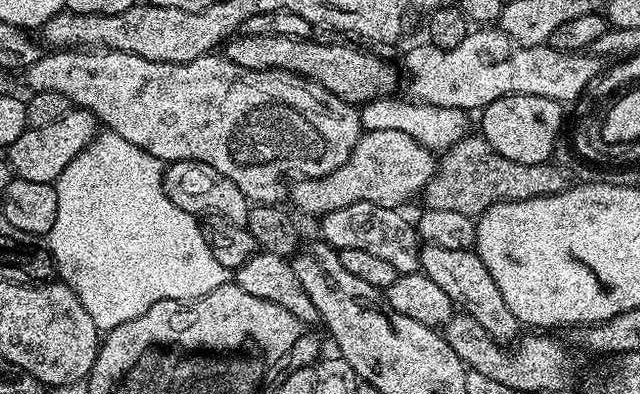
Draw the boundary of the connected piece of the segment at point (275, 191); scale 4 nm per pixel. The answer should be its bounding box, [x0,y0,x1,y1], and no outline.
[22,48,362,206]

